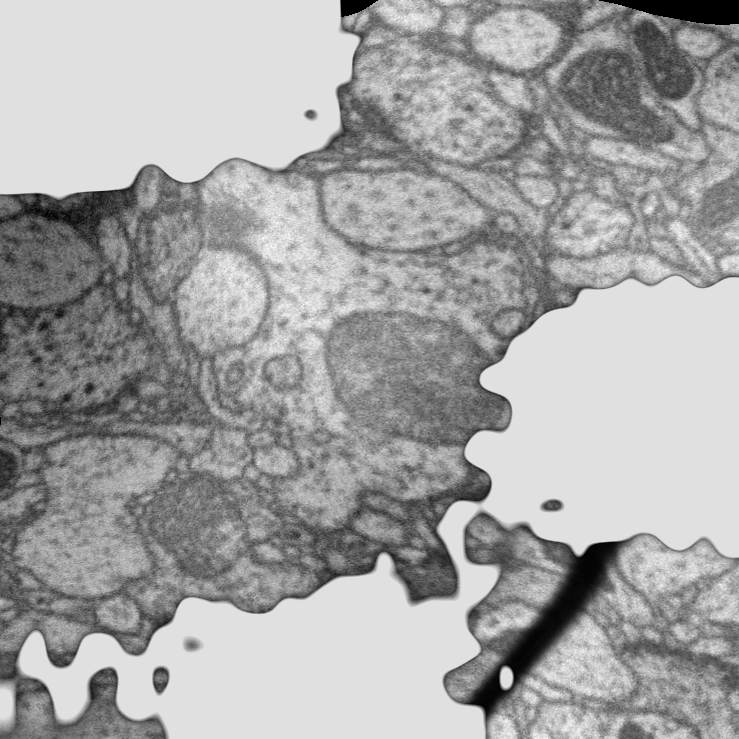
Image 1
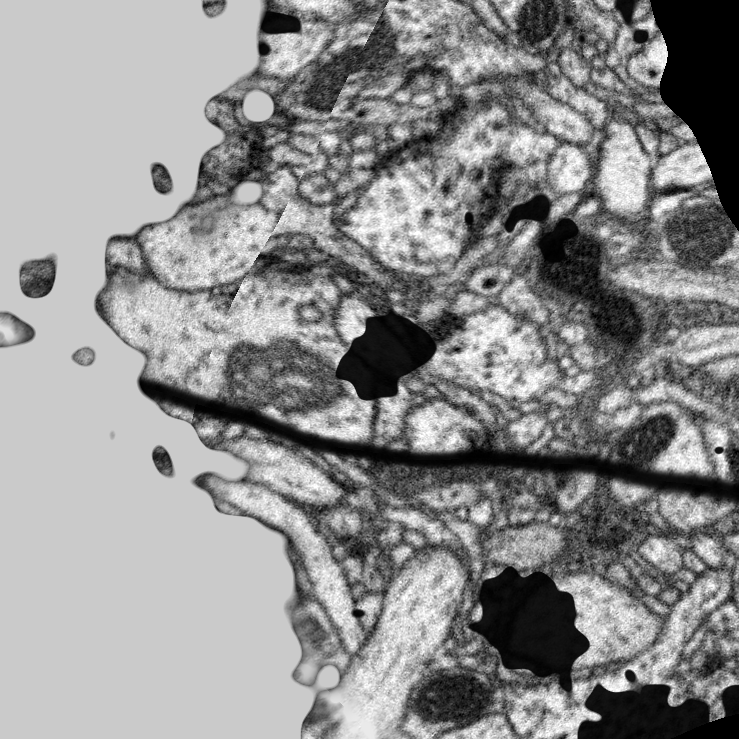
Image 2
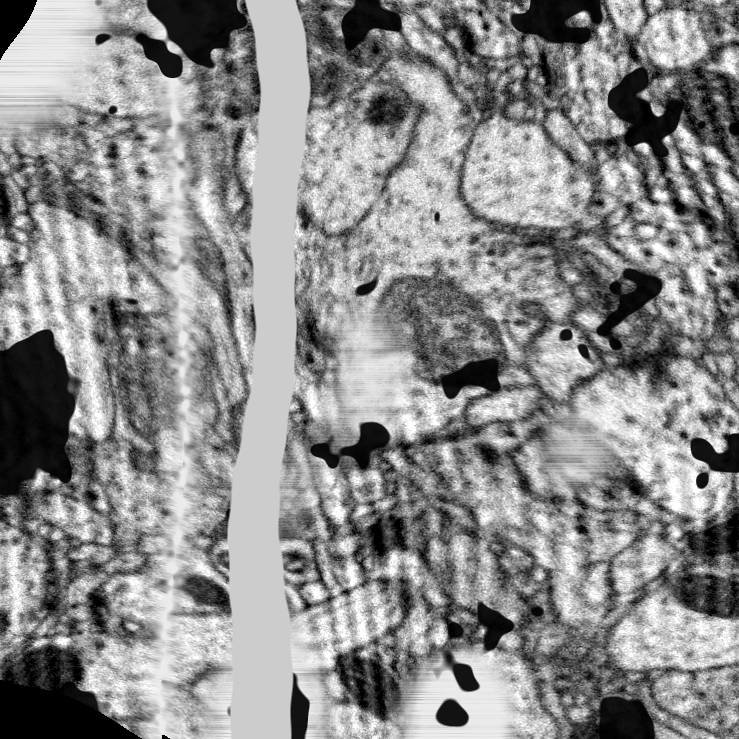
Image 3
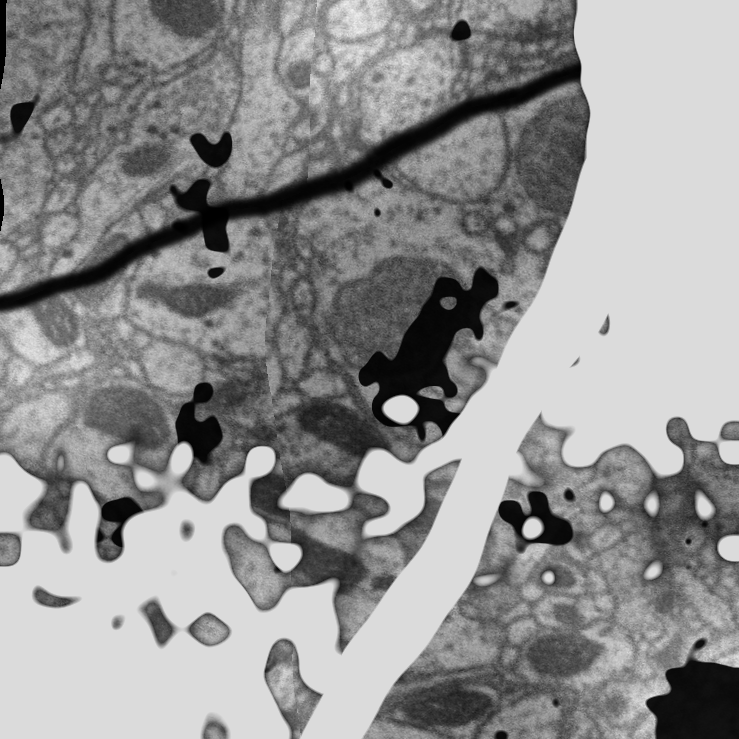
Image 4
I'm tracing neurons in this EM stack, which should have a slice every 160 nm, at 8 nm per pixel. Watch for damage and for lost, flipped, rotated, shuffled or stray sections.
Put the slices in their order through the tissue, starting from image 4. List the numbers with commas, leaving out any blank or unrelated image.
4, 1, 3, 2

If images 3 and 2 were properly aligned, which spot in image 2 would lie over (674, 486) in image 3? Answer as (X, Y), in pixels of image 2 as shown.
(515, 392)

